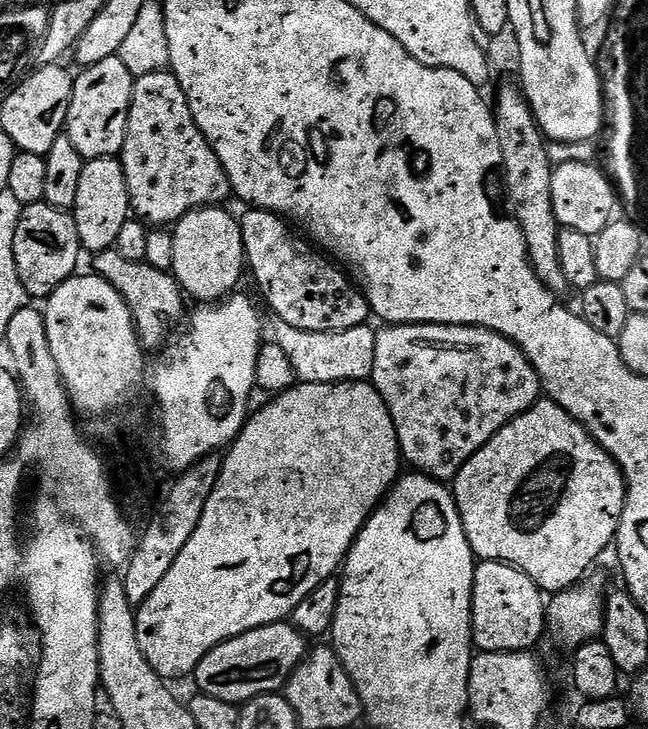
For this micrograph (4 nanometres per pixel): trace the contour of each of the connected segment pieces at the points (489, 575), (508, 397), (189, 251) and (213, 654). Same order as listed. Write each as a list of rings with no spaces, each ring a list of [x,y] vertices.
[[[481,560],[475,565],[474,571],[470,576],[472,582],[472,642],[479,651],[482,652],[527,652],[535,649],[535,644],[539,642],[540,635],[546,632],[546,596],[541,592],[540,587],[530,578],[526,578],[526,574],[522,574],[514,566],[503,564],[502,562],[494,562],[493,560]]]
[[[389,324],[381,327],[376,333],[374,342],[374,370],[370,383],[376,387],[378,394],[382,394],[382,402],[386,402],[386,410],[390,410],[390,418],[394,422],[394,430],[398,434],[400,443],[400,455],[405,461],[413,464],[415,471],[421,476],[428,476],[431,480],[451,482],[456,479],[458,470],[466,461],[476,453],[502,426],[506,426],[518,414],[525,412],[536,401],[541,399],[542,389],[540,379],[534,370],[534,366],[526,358],[526,354],[513,342],[507,340],[502,334],[491,332],[485,328],[474,326],[462,326],[461,324]]]
[[[209,206],[207,208],[193,208],[190,214],[186,214],[176,221],[171,229],[174,242],[174,262],[172,263],[172,275],[180,283],[180,291],[189,301],[197,300],[200,306],[218,304],[228,299],[237,291],[240,279],[246,276],[246,257],[244,255],[244,235],[240,229],[239,219],[231,216],[224,206]]]
[[[281,622],[262,626],[250,630],[246,634],[238,634],[238,638],[230,638],[222,642],[217,648],[212,648],[206,658],[202,658],[200,665],[196,667],[194,681],[201,693],[205,696],[222,698],[222,702],[240,706],[245,702],[253,700],[256,696],[276,694],[287,685],[288,679],[292,677],[292,671],[300,665],[306,655],[306,638],[290,622]]]

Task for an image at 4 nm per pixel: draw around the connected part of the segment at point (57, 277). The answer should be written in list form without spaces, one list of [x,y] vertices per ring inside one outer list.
[[[46,203],[29,204],[20,213],[20,221],[14,230],[14,266],[18,266],[18,278],[29,297],[47,298],[77,271],[76,263],[82,257],[78,226],[72,212],[63,212]]]

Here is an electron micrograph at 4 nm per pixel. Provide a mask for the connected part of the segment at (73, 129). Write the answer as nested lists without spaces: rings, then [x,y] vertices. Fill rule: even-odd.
[[[119,55],[106,58],[94,66],[84,68],[81,76],[75,77],[68,111],[66,135],[74,142],[74,150],[82,154],[85,162],[119,157],[124,148],[128,111],[132,101],[134,77],[121,62]]]

